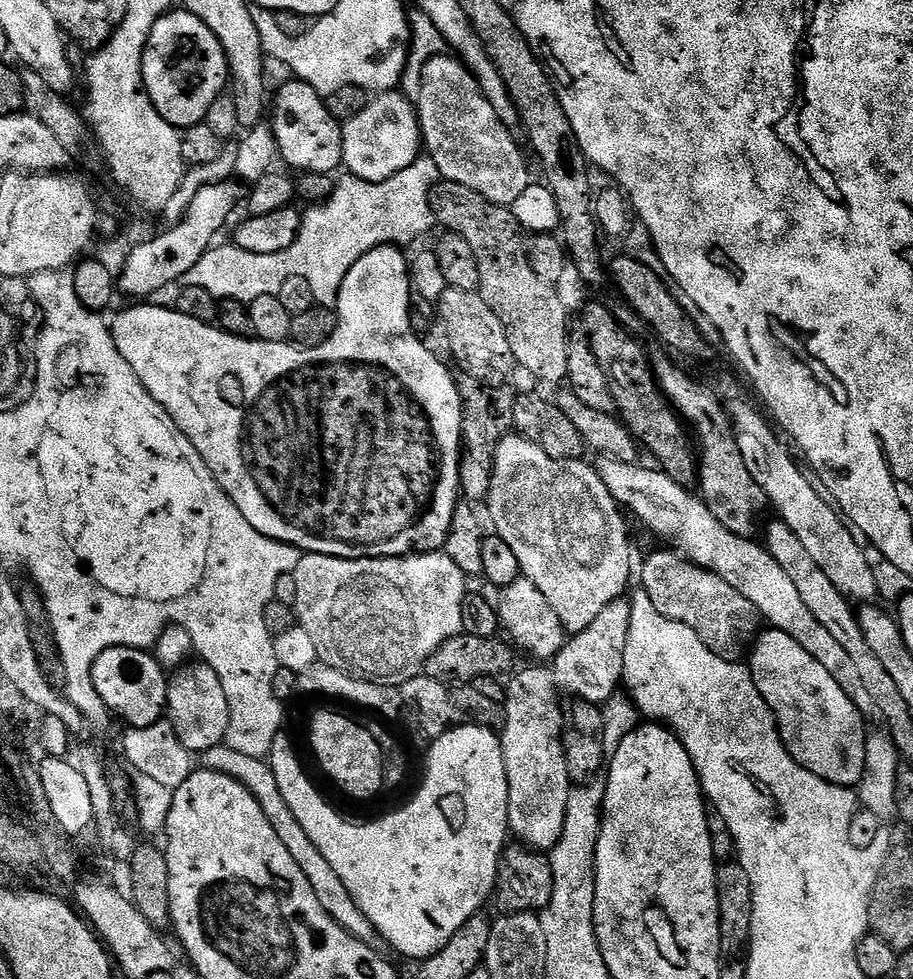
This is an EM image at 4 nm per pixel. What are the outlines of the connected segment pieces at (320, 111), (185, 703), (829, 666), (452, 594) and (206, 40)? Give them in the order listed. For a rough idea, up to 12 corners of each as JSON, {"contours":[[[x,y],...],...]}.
{"contours":[[[289,79],[270,104],[276,151],[297,173],[341,167],[342,124]],[[203,662],[171,673],[166,719],[189,754],[224,743],[226,690]],[[603,458],[625,513],[730,582],[846,690],[878,706],[763,543],[726,530],[655,467]],[[443,550],[301,555],[316,659],[400,689],[464,632]],[[169,10],[142,58],[144,90],[178,129],[229,87],[218,38]]]}

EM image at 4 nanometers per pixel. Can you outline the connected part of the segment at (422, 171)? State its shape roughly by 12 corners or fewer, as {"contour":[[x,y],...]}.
{"contour":[[421,154],[386,182],[333,187],[278,254],[213,246],[184,275],[217,301],[301,276],[335,309],[370,250],[434,228]]}

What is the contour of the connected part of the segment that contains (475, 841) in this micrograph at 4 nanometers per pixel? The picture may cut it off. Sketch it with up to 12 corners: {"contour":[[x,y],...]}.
{"contour":[[499,735],[431,741],[405,808],[355,824],[288,756],[282,798],[377,937],[423,962],[489,903]]}

